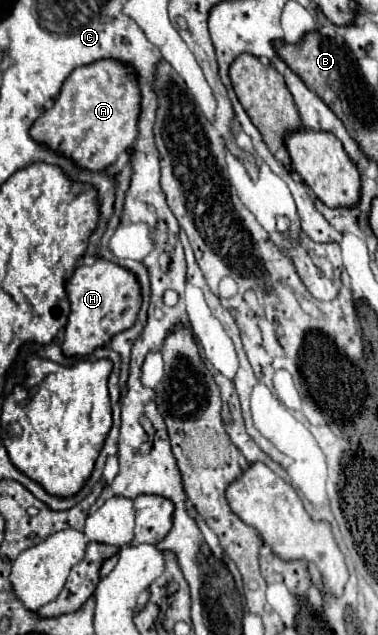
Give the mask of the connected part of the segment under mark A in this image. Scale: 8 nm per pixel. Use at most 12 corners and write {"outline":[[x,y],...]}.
{"outline":[[134,67],[70,73],[30,135],[102,171],[136,141]]}

